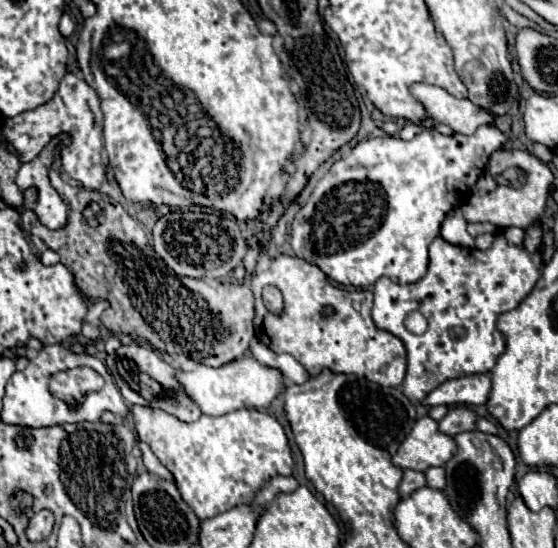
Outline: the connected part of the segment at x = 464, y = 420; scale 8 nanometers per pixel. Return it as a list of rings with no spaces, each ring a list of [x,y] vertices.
[[[456,406],[456,408],[450,408],[448,414],[438,422],[438,430],[440,430],[442,434],[456,436],[456,434],[460,434],[460,432],[474,430],[476,418],[478,418],[478,416],[476,416],[470,408]]]

